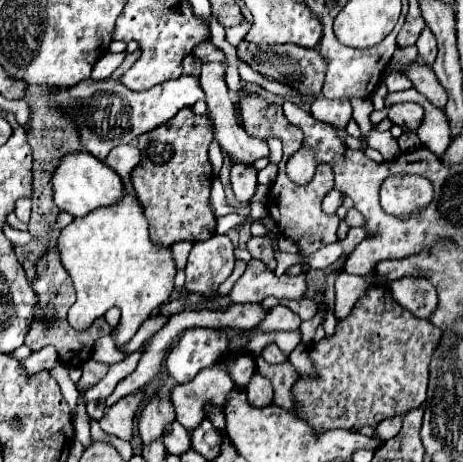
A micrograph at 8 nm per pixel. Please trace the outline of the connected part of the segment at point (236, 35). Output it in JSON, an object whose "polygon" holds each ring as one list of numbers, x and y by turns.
{"polygon":[[243,18,243,24,239,24,239,26,227,30,227,36,225,36,227,42,233,44,233,46,237,46,237,44,243,40,243,36,249,32,249,28,251,28,251,22,249,22,247,18]]}

